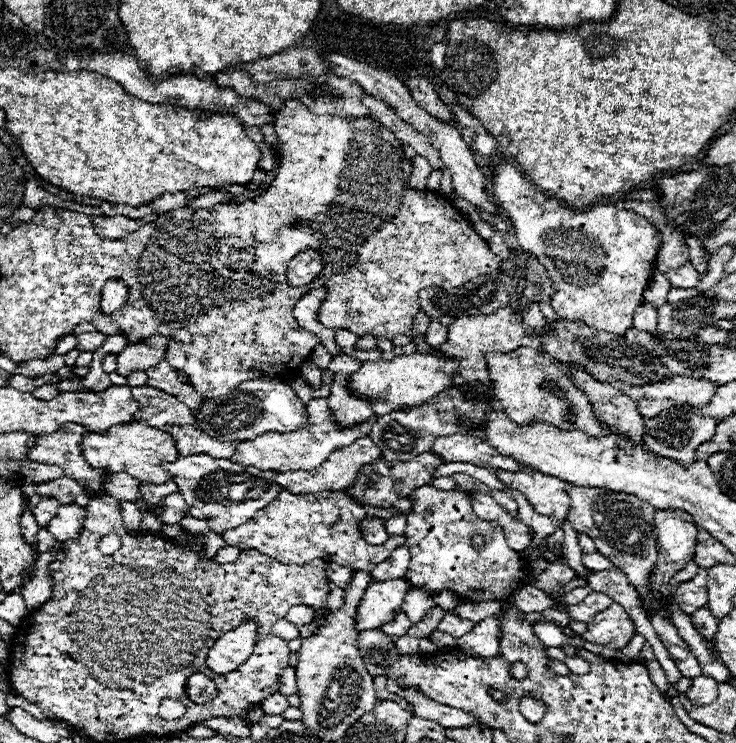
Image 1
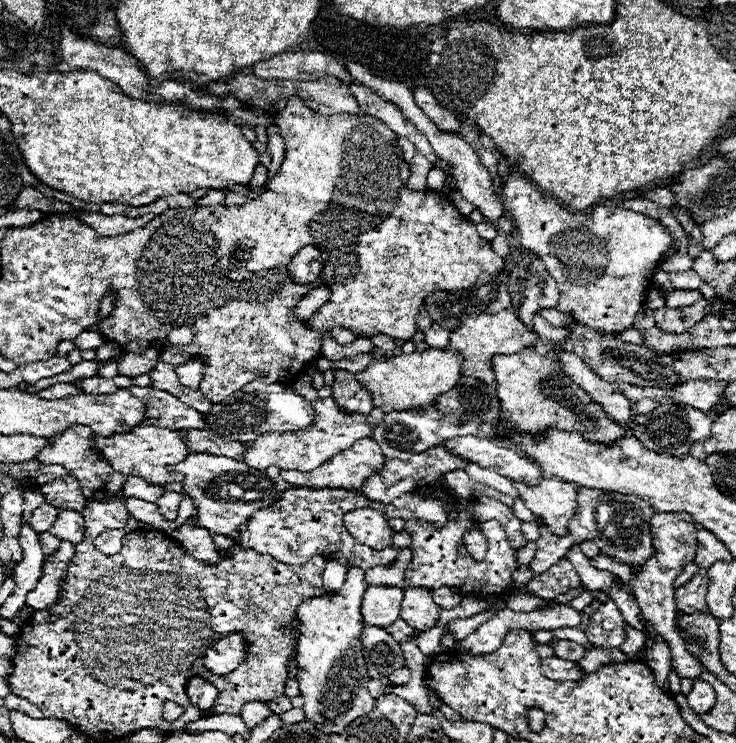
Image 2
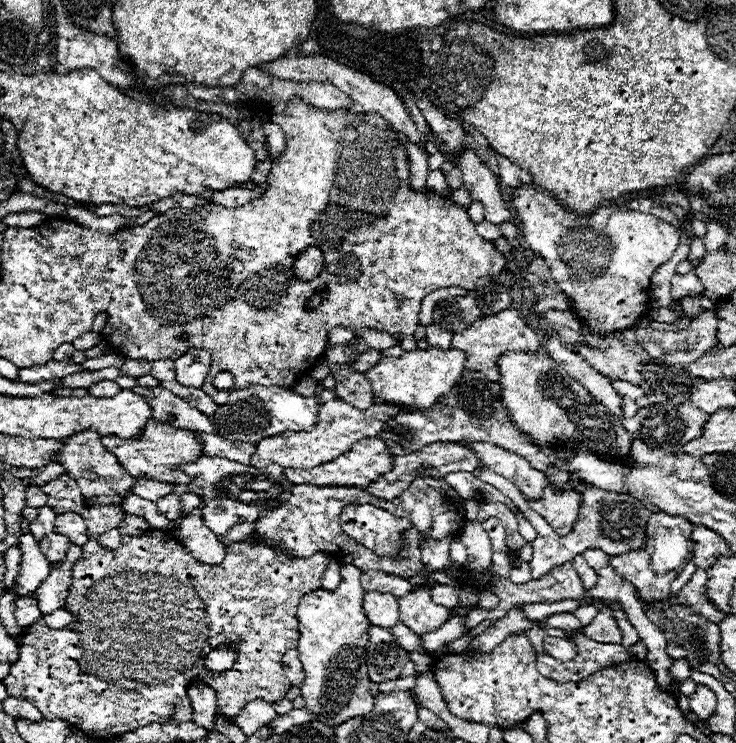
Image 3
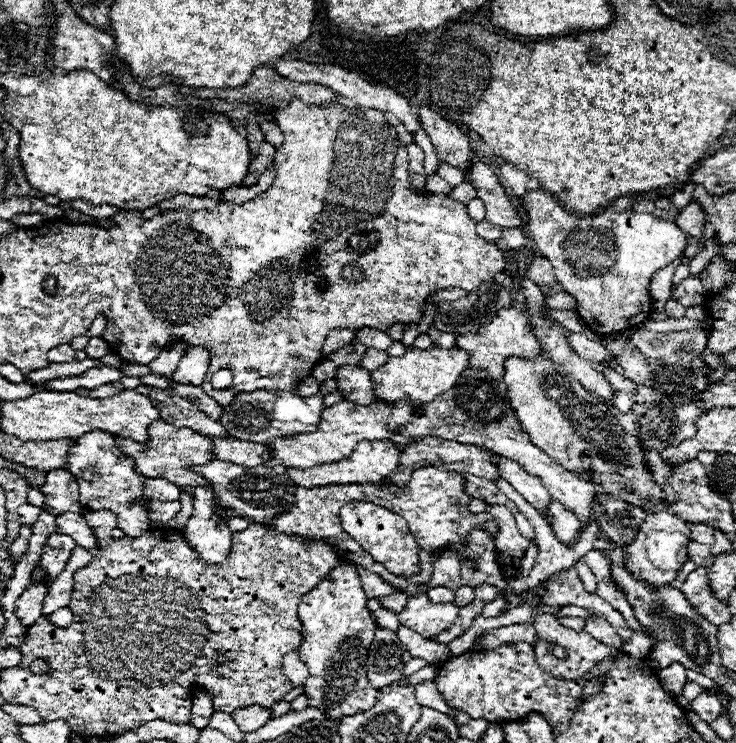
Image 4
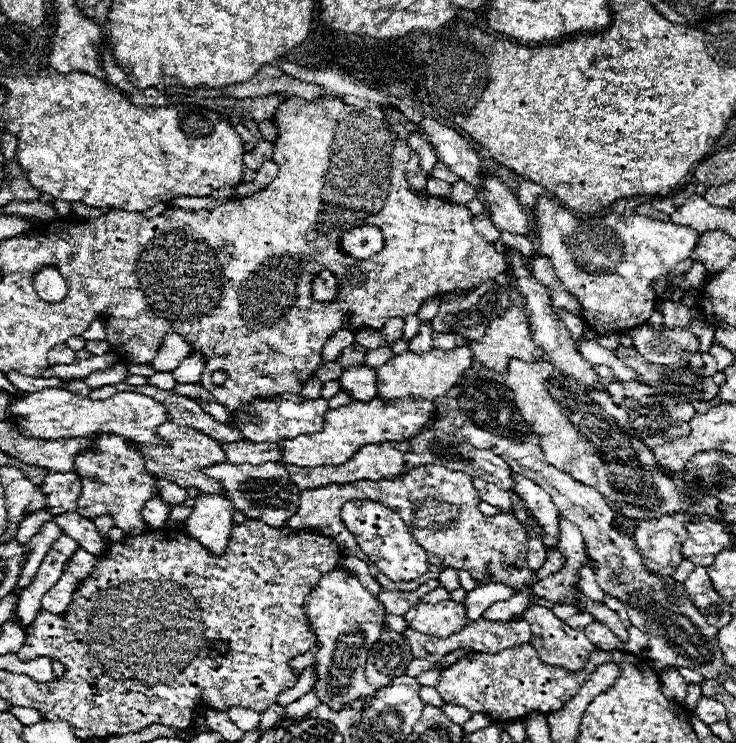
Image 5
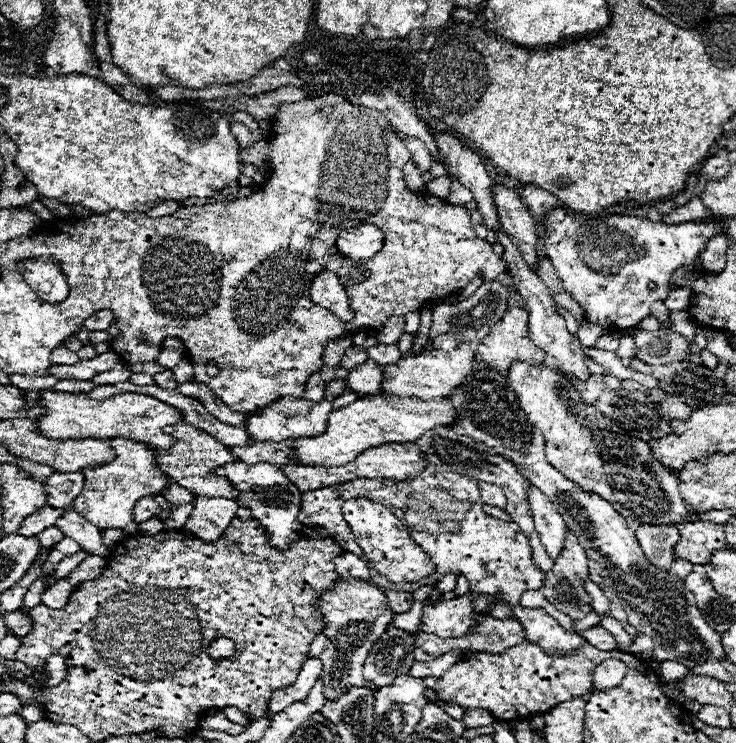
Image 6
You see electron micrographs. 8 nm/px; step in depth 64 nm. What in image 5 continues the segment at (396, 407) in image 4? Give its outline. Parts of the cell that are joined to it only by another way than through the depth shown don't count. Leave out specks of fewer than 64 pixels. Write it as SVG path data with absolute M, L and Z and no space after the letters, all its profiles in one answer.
M374 398L372 402L350 402L340 408L330 408L324 416L322 432L310 436L296 436L292 440L280 440L280 464L294 464L300 468L312 466L338 466L344 464L360 446L378 442L402 442L418 436L424 424L434 418L434 404L430 400L384 400Z

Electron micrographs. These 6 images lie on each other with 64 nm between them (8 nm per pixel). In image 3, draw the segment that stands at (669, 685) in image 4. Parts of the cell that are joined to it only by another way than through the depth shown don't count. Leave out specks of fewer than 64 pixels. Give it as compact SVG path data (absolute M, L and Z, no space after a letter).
M676 660L676 662L672 662L672 668L670 668L670 674L672 674L672 678L674 680L678 680L678 682L684 682L688 676L690 676L690 672L692 672L692 666L688 664L688 660Z

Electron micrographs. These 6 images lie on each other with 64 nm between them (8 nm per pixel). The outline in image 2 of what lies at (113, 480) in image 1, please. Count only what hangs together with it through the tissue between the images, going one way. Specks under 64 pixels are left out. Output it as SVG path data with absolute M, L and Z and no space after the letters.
M128 476L124 486L122 486L122 492L120 496L138 496L138 498L154 498L154 496L160 496L160 486L154 486L154 484L148 484L146 480L142 478L132 478Z

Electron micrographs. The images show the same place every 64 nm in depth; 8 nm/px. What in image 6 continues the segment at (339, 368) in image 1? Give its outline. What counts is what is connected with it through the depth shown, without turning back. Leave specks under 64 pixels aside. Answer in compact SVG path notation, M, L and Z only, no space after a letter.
M380 344L380 346L374 346L374 348L368 348L368 358L374 360L376 364L380 366L386 366L386 364L394 364L396 360L400 360L400 350L396 348L396 344Z

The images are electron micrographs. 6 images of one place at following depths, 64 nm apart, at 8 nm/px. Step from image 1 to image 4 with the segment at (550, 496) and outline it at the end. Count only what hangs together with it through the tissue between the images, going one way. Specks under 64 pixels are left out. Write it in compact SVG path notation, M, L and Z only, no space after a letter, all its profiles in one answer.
M550 500L548 504L548 516L554 528L554 534L558 536L558 540L562 542L572 542L578 534L580 534L580 520L576 518L574 512L566 510L564 504L560 500Z

